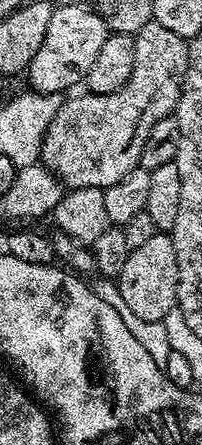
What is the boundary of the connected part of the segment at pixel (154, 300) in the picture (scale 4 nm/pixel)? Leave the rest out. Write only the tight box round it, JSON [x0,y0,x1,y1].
[115,232,179,324]

